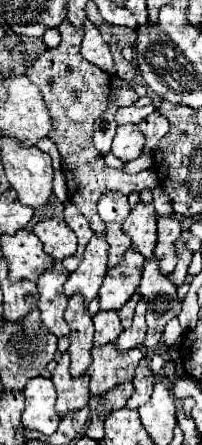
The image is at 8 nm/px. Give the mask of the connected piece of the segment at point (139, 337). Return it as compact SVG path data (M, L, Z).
M144 297L140 299L138 307L136 307L136 315L134 315L134 323L130 329L124 329L116 341L116 345L120 349L132 349L132 347L140 347L144 343L146 337L146 321L144 321L144 313L146 313L146 301Z

